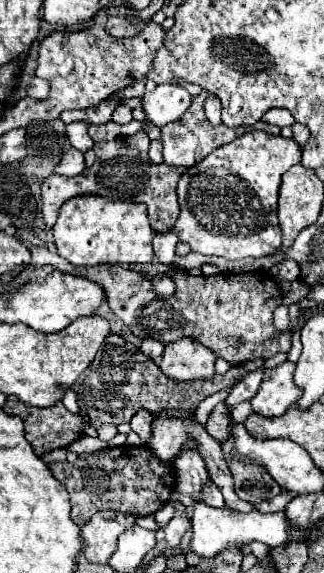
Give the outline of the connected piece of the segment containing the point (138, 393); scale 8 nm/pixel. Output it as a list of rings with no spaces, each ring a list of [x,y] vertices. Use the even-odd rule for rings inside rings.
[[[110,334],[102,346],[104,348],[98,350],[96,358],[92,360],[88,368],[88,374],[84,376],[84,382],[78,388],[78,406],[82,412],[90,416],[96,428],[104,422],[110,422],[110,424],[130,422],[136,410],[142,410],[142,408],[152,414],[164,408],[194,412],[196,406],[206,396],[232,386],[242,376],[242,370],[244,370],[244,364],[238,364],[238,366],[230,366],[230,370],[224,376],[214,374],[214,378],[182,382],[162,374],[162,370],[156,366],[152,358],[142,354],[134,344],[122,340],[118,334]]]

